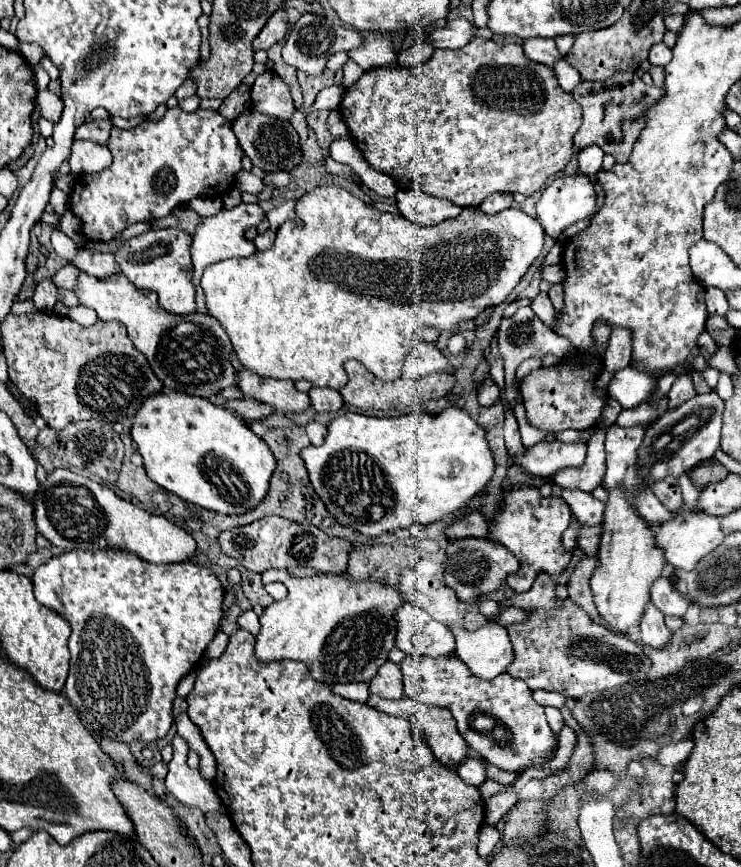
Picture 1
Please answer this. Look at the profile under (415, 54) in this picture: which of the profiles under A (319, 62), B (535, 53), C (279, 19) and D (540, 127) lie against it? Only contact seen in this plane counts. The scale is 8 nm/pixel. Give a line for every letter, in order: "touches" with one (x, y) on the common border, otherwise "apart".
A: apart
B: apart
C: apart
D: touches (415, 66)

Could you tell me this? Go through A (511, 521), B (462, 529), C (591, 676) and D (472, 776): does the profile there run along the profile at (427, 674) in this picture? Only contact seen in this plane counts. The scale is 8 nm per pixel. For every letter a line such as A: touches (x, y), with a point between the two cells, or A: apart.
A: apart
B: apart
C: touches (520, 679)
D: touches (481, 759)

